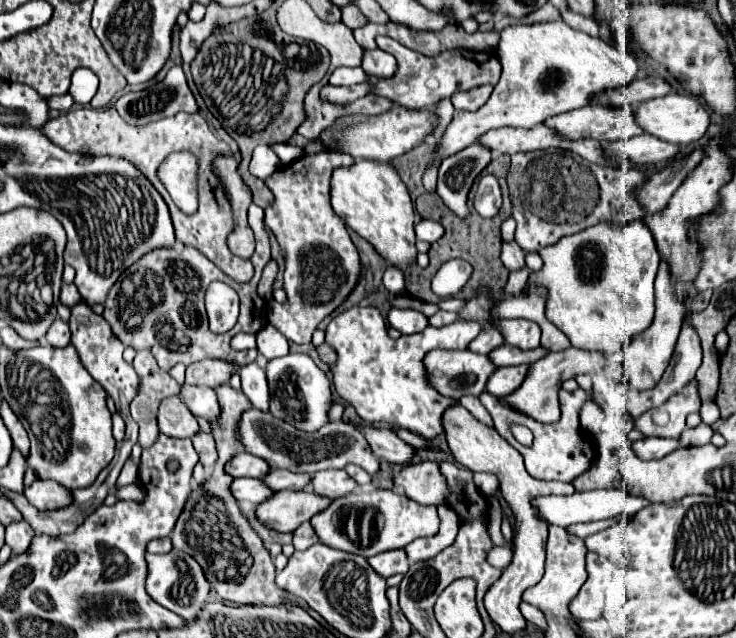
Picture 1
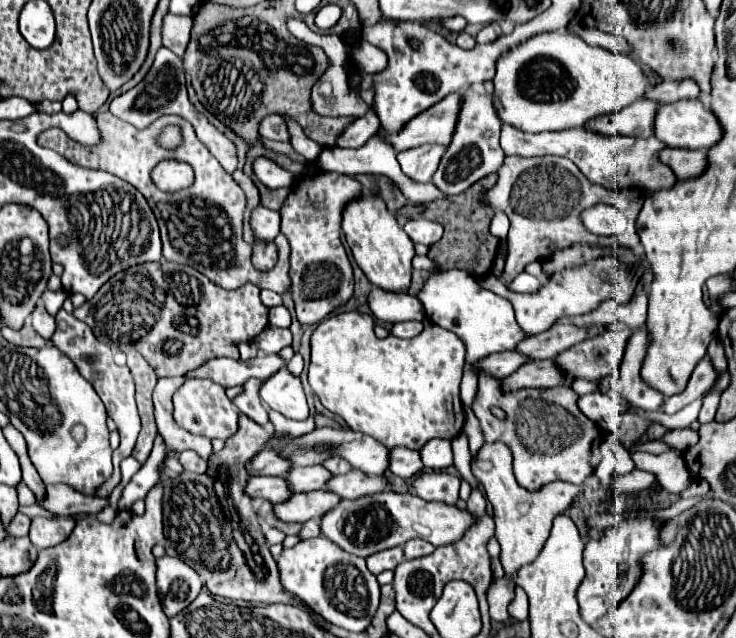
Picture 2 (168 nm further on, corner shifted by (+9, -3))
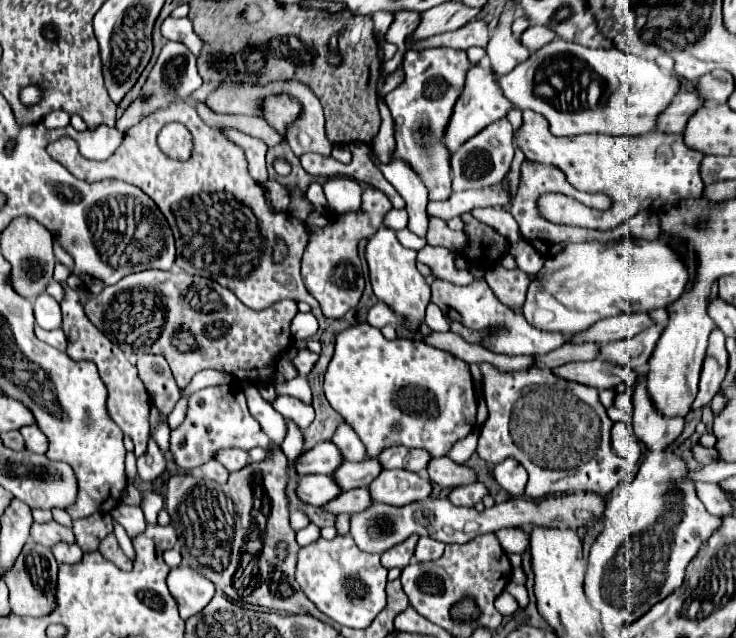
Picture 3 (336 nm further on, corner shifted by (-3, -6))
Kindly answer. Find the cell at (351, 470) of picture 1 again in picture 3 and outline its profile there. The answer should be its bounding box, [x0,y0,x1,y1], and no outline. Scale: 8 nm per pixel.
[332,422,366,462]

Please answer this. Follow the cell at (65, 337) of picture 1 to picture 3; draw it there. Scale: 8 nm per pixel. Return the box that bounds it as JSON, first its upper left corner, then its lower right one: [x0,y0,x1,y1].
[34,292,62,330]

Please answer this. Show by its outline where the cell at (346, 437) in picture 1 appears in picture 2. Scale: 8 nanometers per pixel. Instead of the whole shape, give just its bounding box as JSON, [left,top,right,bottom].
[278,427,390,475]

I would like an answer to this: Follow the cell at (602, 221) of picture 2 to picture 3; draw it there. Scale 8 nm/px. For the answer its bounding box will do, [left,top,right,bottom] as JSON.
[514,110,704,230]

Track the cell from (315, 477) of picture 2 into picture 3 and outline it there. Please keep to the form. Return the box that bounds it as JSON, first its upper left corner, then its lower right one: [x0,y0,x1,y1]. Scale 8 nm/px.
[332,458,382,490]

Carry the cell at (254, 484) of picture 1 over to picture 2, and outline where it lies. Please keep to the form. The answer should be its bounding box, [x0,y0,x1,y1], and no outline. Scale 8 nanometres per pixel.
[246,477,292,503]

